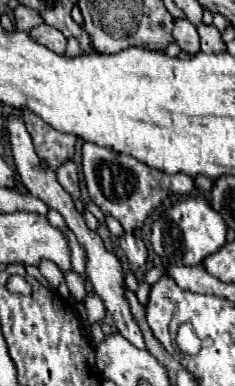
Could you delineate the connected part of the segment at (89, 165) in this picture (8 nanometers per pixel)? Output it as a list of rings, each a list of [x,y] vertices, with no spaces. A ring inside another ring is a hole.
[[[92,142],[82,146],[82,170],[90,200],[104,212],[120,220],[126,232],[142,228],[146,218],[162,204],[170,194],[190,194],[194,190],[194,180],[188,174],[166,174],[138,162],[132,156],[112,152]]]

